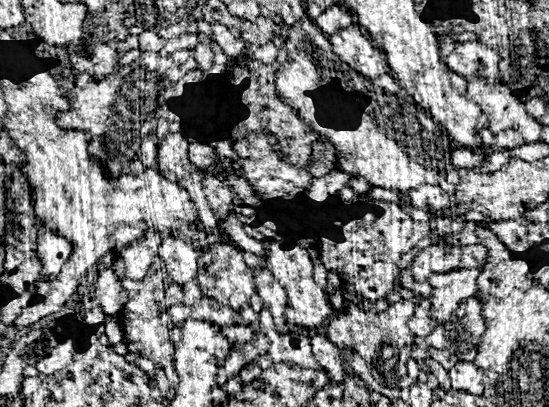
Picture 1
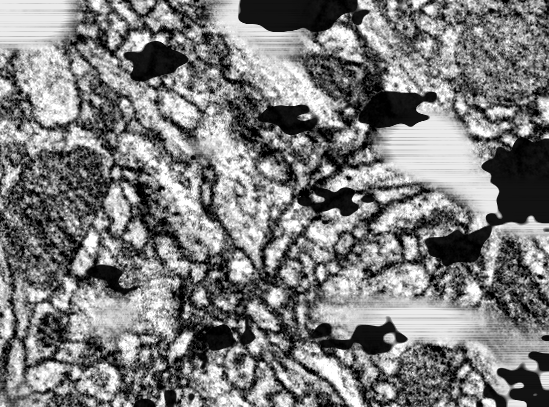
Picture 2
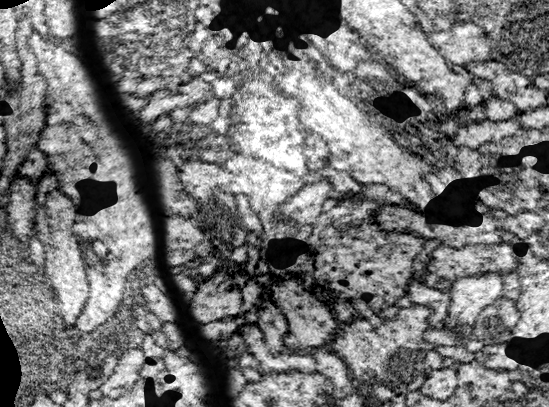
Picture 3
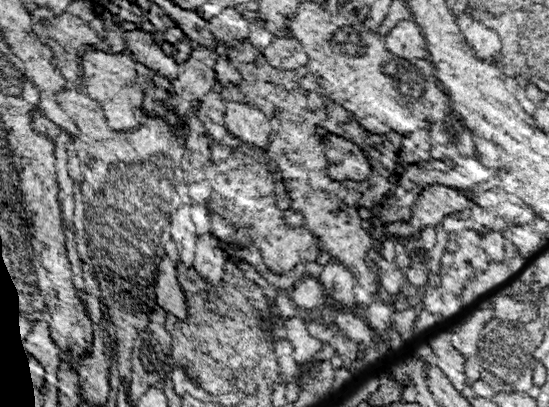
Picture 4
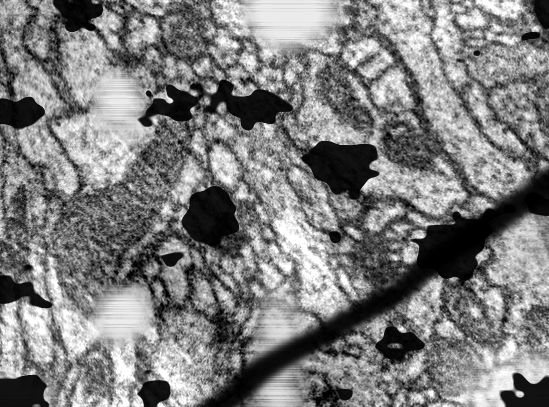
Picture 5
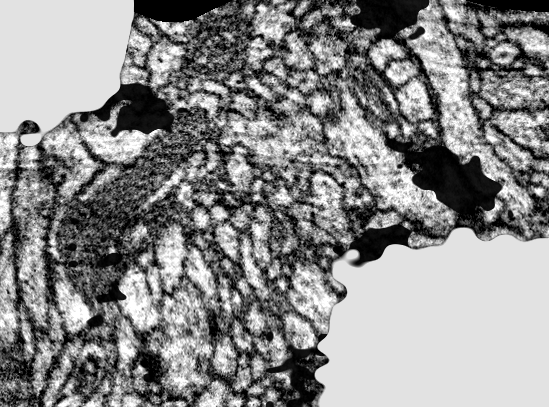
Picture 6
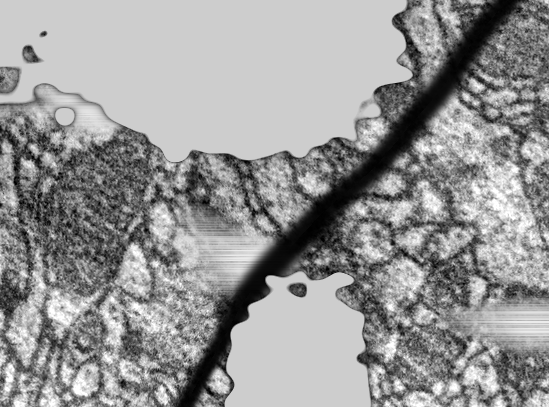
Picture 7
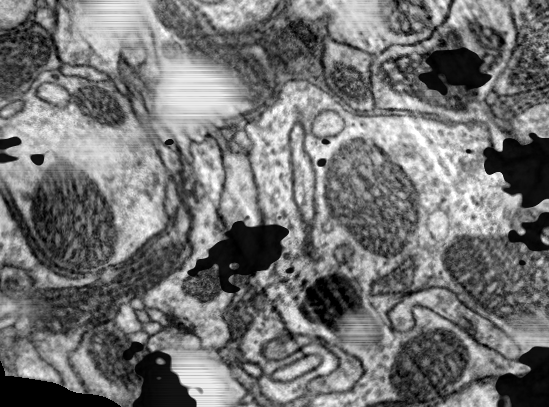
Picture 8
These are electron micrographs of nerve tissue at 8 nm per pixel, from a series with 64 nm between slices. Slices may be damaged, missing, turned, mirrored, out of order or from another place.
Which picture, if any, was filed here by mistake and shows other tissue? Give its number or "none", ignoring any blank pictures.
8

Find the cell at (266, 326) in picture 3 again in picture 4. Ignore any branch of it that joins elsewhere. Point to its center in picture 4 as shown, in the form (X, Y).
(339, 282)

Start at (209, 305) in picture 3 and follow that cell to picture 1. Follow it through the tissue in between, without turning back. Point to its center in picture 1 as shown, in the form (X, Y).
(222, 272)

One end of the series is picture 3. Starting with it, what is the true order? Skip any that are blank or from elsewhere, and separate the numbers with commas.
3, 1, 6, 5, 7, 4, 2

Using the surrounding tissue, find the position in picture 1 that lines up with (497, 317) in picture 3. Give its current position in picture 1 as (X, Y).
(464, 330)

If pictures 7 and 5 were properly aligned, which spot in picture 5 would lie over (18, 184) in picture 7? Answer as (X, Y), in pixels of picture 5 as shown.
(27, 211)

